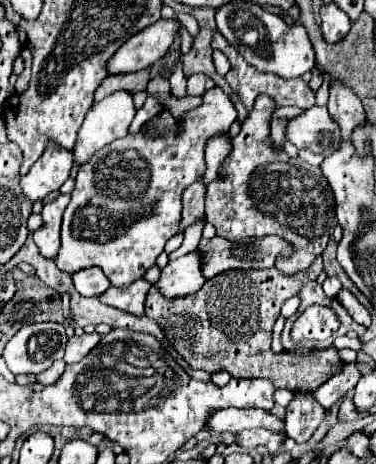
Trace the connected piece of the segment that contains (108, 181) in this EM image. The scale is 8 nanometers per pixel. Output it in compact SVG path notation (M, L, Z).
M214 86L202 94L202 104L198 108L184 112L178 120L174 120L170 110L162 110L148 120L144 126L156 130L158 138L150 138L142 128L138 134L128 134L98 150L78 170L76 188L62 220L62 246L56 256L56 266L70 274L82 268L98 266L104 270L104 274L108 274L112 286L128 286L130 282L142 278L146 270L156 264L156 258L164 252L166 242L180 230L182 192L204 176L204 148L208 140L226 134L234 120L234 104L218 86Z

